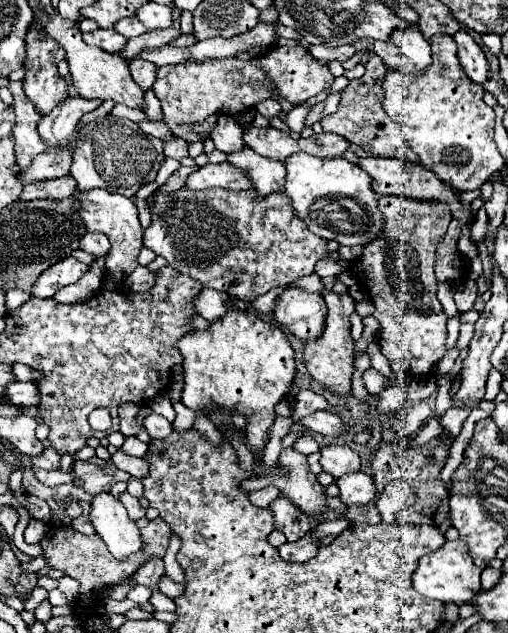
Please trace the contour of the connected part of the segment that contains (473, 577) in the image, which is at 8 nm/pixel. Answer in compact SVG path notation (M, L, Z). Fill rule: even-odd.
M461 539L447 541L441 549L419 559L417 569L413 573L413 587L417 593L425 597L463 605L473 597L473 593L477 593L477 589L481 589L481 569L473 565L473 559L469 555L469 547L465 545L465 541Z

